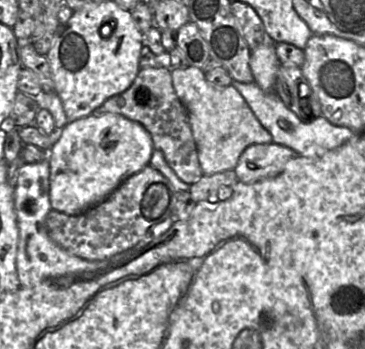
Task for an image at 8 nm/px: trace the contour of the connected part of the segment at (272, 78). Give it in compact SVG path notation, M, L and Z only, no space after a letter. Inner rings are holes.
M267 39L257 48L251 50L249 65L254 77L254 82L256 82L262 90L274 92L273 88L281 65L276 55L275 43Z

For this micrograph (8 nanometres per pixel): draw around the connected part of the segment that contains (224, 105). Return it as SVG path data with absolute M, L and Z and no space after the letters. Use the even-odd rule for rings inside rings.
M193 66L171 69L171 77L175 92L188 112L203 175L234 170L240 155L248 146L273 142L271 134L232 85L216 86L205 78L201 68Z

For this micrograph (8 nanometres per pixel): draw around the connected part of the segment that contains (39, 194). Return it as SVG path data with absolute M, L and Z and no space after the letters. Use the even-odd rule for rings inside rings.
M48 159L38 163L26 163L19 170L17 185L14 188L14 208L19 228L16 269L21 287L31 287L50 277L107 269L107 263L104 260L87 261L72 255L49 237L45 226L46 216L52 209L49 196L49 173Z

